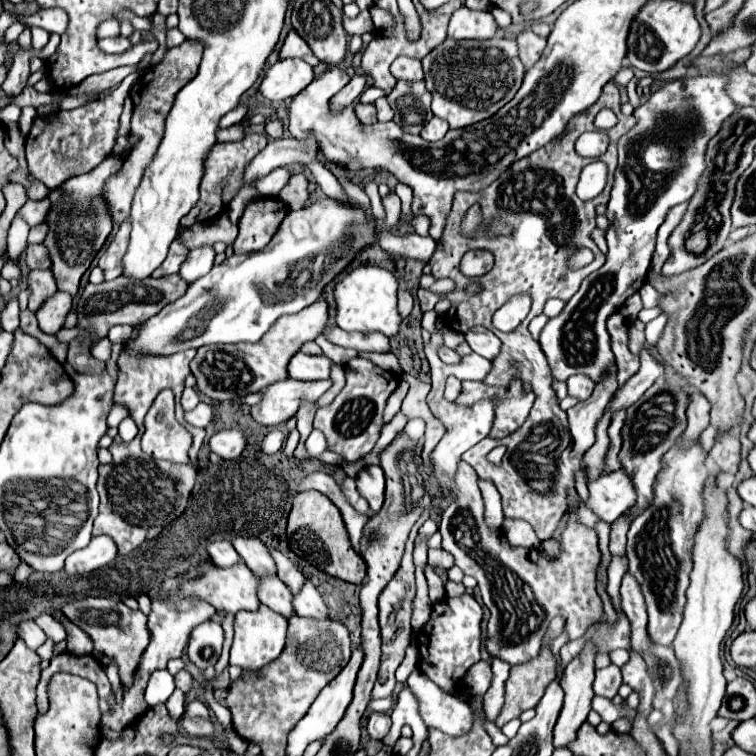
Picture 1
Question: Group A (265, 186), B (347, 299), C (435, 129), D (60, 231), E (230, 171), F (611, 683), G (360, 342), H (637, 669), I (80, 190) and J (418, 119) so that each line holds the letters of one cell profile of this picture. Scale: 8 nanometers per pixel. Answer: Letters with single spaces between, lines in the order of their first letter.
A
B
C
D I
E
F
G
H
J

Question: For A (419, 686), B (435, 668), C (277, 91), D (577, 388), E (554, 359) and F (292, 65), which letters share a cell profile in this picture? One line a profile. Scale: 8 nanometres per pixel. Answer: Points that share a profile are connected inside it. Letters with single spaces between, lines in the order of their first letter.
A
B
C F
D
E

